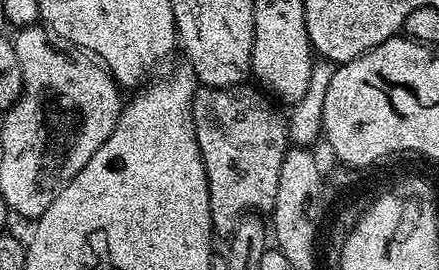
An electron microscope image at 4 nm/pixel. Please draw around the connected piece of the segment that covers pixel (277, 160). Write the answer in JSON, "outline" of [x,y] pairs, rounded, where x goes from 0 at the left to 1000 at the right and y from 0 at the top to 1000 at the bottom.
{"outline":[[[554,304],[526,326],[453,322],[433,404],[446,481],[446,526],[465,600],[478,707],[478,837],[490,863],[522,867],[542,833],[542,811],[563,793],[606,793],[622,774],[629,704],[638,689],[638,615],[656,559],[656,444],[592,344]]]}

